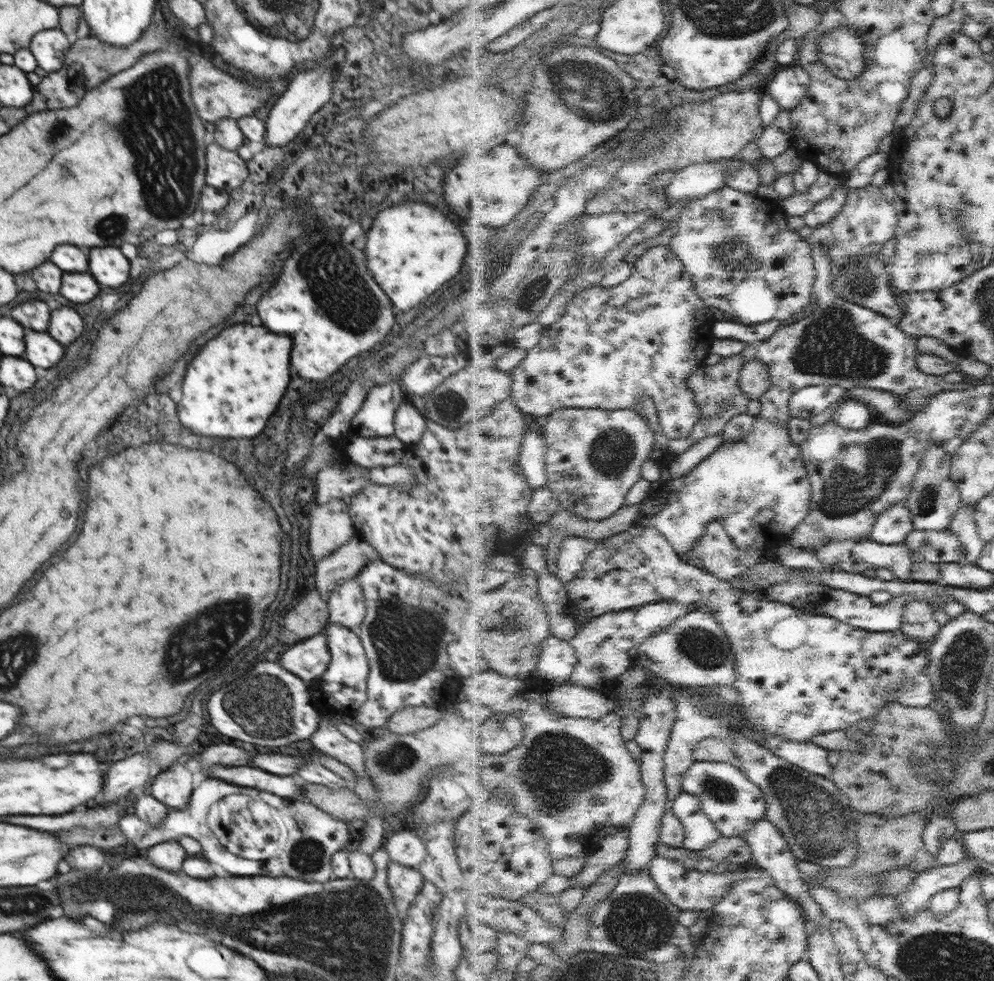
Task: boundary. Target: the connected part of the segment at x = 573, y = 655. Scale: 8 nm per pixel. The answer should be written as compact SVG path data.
M553 634L542 645L541 678L553 687L571 682L578 664L577 648L572 641L562 640Z

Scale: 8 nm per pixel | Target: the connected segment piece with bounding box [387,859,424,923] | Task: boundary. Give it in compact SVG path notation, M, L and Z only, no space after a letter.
M390 859L387 866L387 883L390 887L396 911L404 923L407 912L423 887L423 876L418 868L410 868Z

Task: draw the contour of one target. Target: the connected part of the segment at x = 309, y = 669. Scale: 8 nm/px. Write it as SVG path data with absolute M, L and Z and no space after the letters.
M319 633L296 643L278 660L286 670L304 682L314 681L326 672L330 664L330 652L326 635Z

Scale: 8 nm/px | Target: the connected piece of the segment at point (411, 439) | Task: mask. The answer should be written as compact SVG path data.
M410 401L402 402L396 409L393 420L395 437L404 444L418 442L426 428L425 419Z

